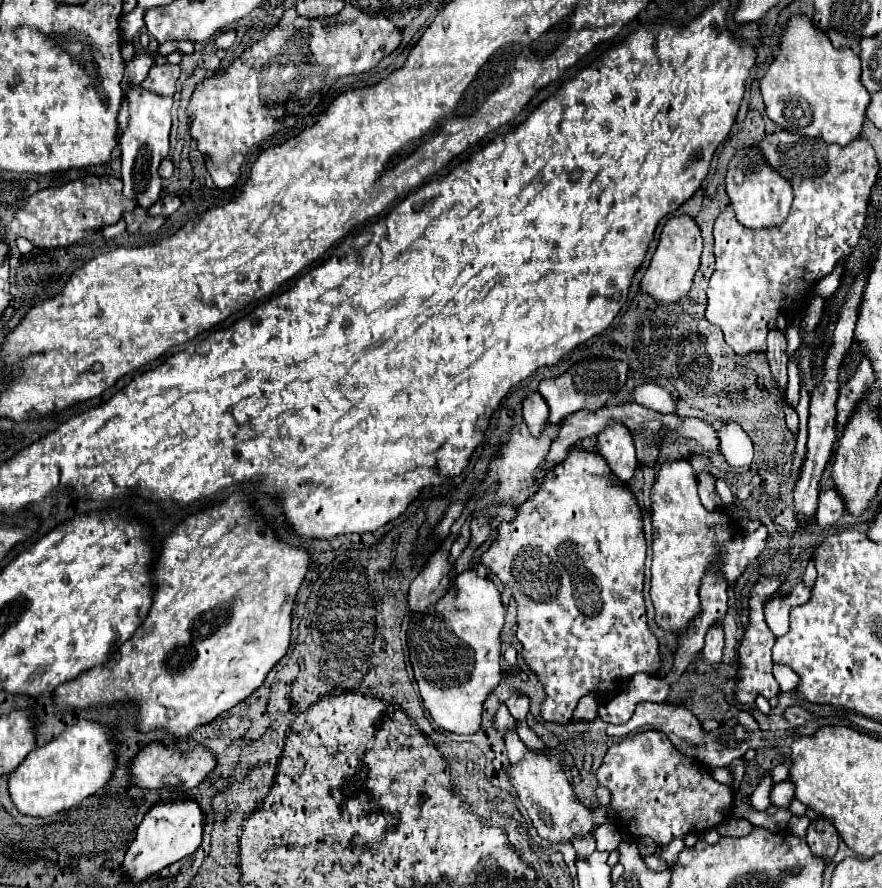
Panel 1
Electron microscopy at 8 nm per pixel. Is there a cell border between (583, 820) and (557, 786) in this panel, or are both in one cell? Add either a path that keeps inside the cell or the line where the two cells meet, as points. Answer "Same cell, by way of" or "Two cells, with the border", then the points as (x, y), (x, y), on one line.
Same cell, by way of (581, 812), (561, 798)

